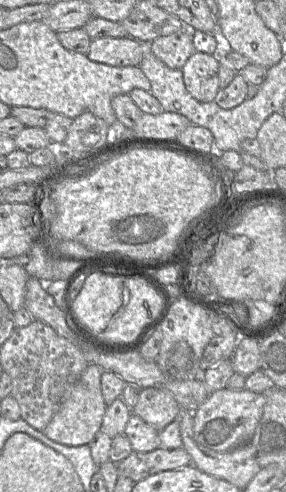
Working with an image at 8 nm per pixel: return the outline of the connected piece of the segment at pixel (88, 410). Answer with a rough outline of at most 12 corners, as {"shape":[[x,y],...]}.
{"shape":[[89,364],[43,434],[89,444],[106,412],[104,372]]}

